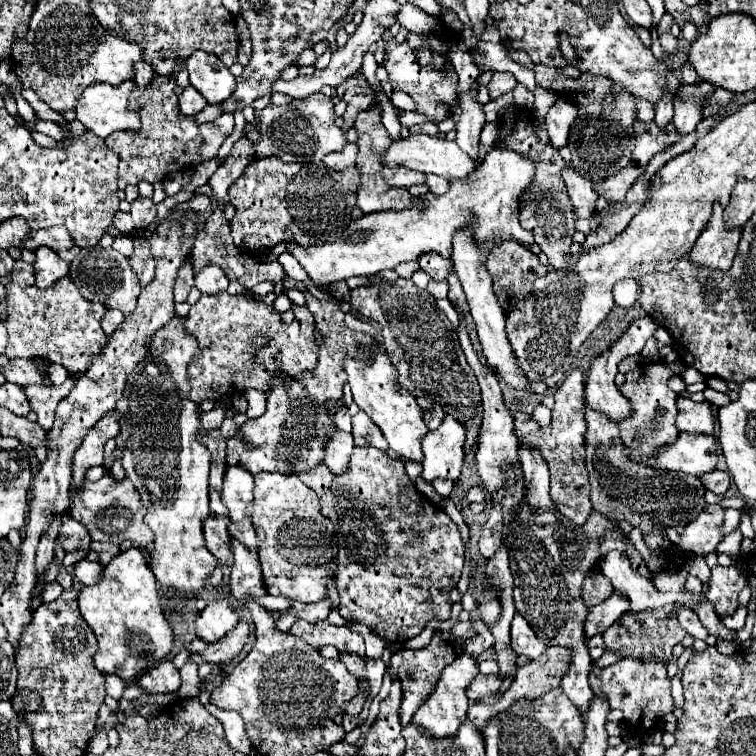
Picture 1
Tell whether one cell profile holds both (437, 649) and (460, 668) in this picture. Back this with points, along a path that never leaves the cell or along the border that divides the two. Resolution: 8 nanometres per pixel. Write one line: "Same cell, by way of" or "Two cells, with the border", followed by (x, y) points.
Two cells, with the border (421, 707), (423, 703), (427, 702), (429, 695), (439, 684), (439, 677), (442, 675), (443, 669), (446, 669), (453, 663), (459, 653)

